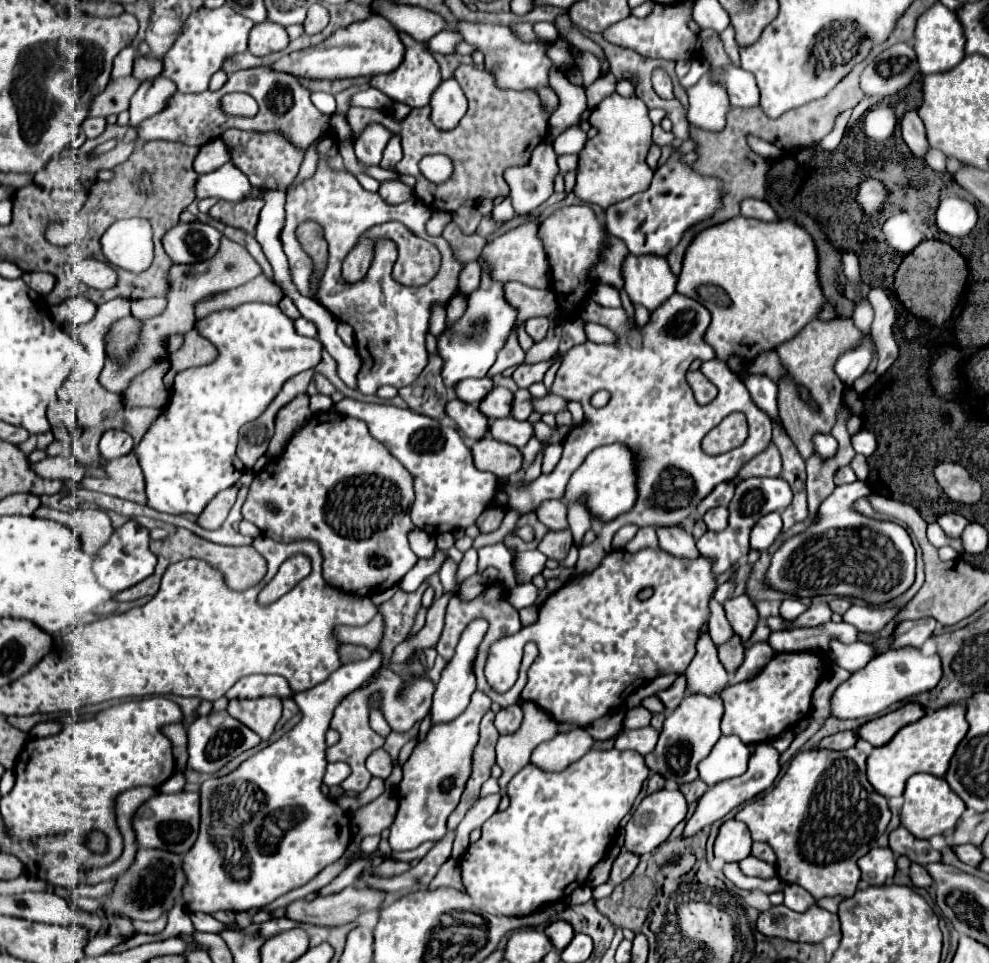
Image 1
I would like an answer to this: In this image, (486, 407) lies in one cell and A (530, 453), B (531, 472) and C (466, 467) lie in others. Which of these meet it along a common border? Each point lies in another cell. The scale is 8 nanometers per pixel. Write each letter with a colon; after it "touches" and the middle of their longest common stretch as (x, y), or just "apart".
A: apart
B: apart
C: apart

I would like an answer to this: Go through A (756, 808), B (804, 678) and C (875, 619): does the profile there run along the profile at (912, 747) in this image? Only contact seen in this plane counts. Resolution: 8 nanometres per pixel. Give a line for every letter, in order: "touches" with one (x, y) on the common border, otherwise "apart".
A: touches (869, 781)
B: apart
C: apart

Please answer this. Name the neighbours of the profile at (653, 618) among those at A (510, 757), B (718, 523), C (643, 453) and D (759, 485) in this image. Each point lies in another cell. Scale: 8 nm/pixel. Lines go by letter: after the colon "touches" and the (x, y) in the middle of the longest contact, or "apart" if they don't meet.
A: touches (542, 709)
B: apart
C: touches (597, 566)
D: touches (714, 561)

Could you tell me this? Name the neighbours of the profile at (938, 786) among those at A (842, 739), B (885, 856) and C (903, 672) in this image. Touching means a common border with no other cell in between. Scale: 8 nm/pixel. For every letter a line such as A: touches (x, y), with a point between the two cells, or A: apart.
A: apart
B: apart
C: apart

